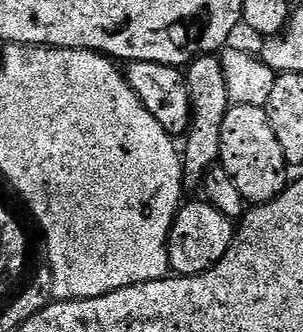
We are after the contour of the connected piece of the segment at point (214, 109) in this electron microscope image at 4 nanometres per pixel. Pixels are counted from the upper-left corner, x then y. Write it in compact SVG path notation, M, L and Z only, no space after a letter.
M207 55L198 58L189 66L186 73L186 82L190 85L190 98L194 108L194 116L190 118L190 131L185 134L186 149L184 145L184 156L182 159L182 176L185 184L201 186L206 180L206 174L215 168L220 161L220 131L224 127L224 115L230 108L231 102L228 93L228 87L225 81L225 71L222 68L221 60L217 56Z

